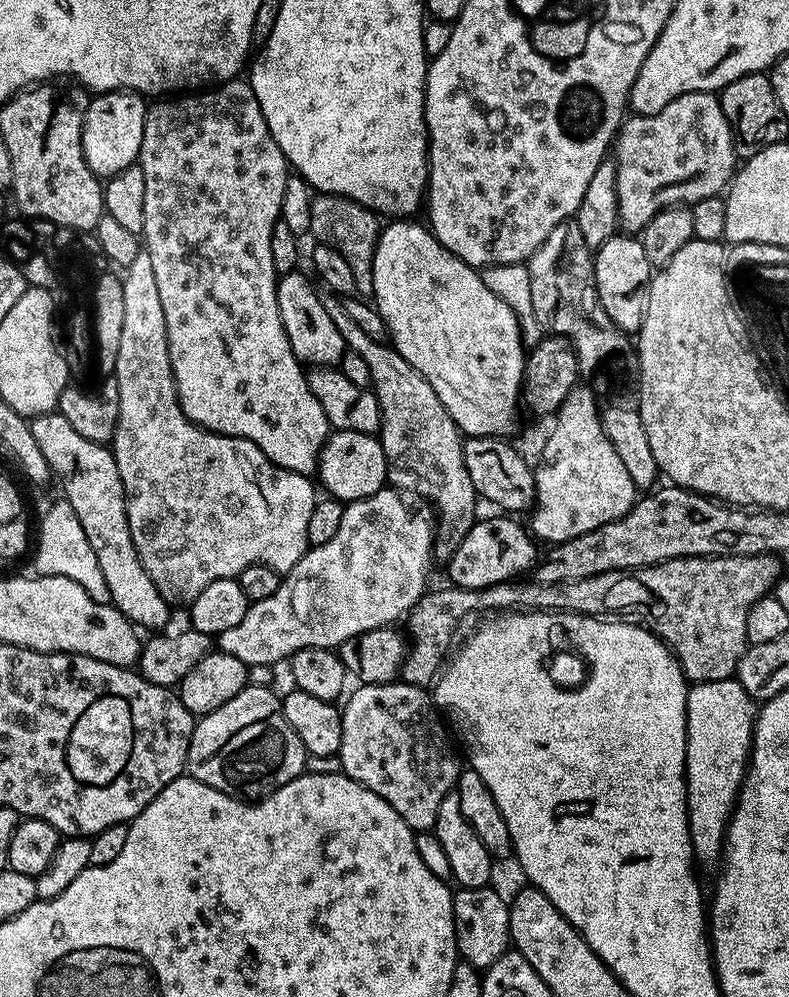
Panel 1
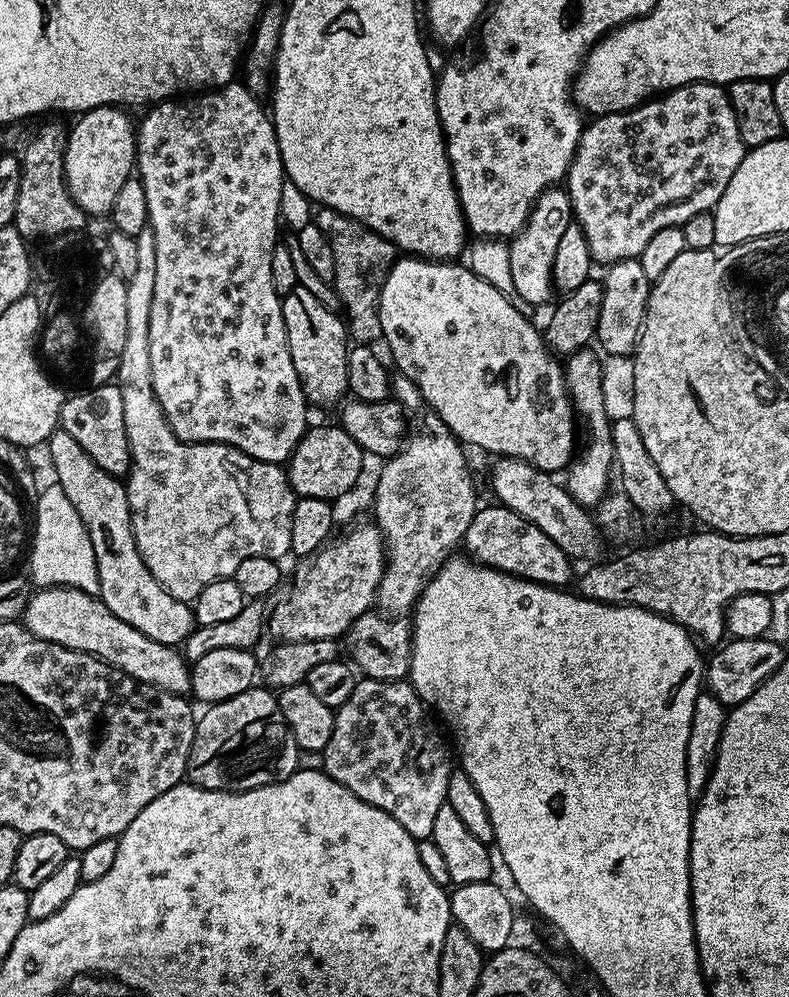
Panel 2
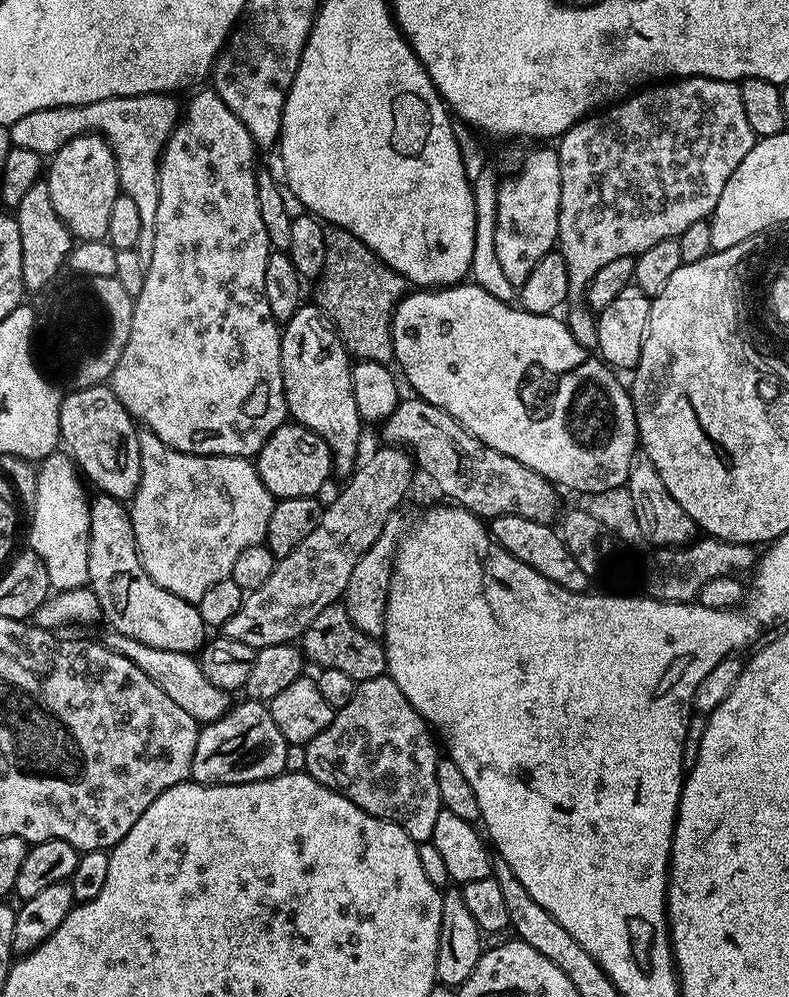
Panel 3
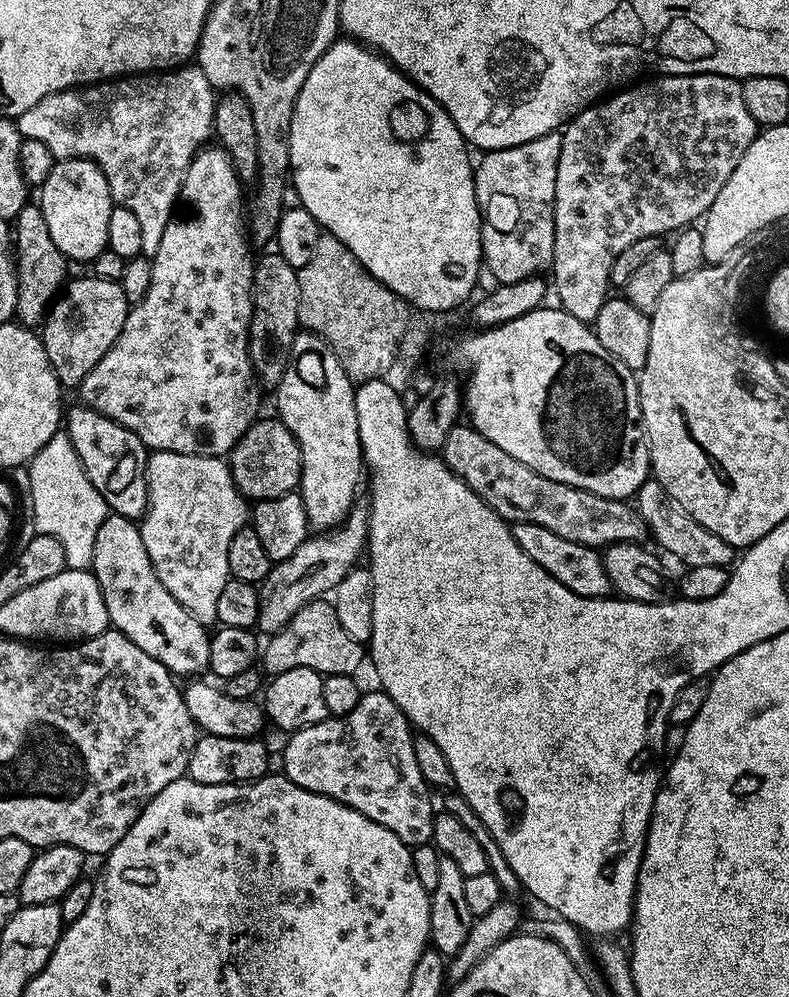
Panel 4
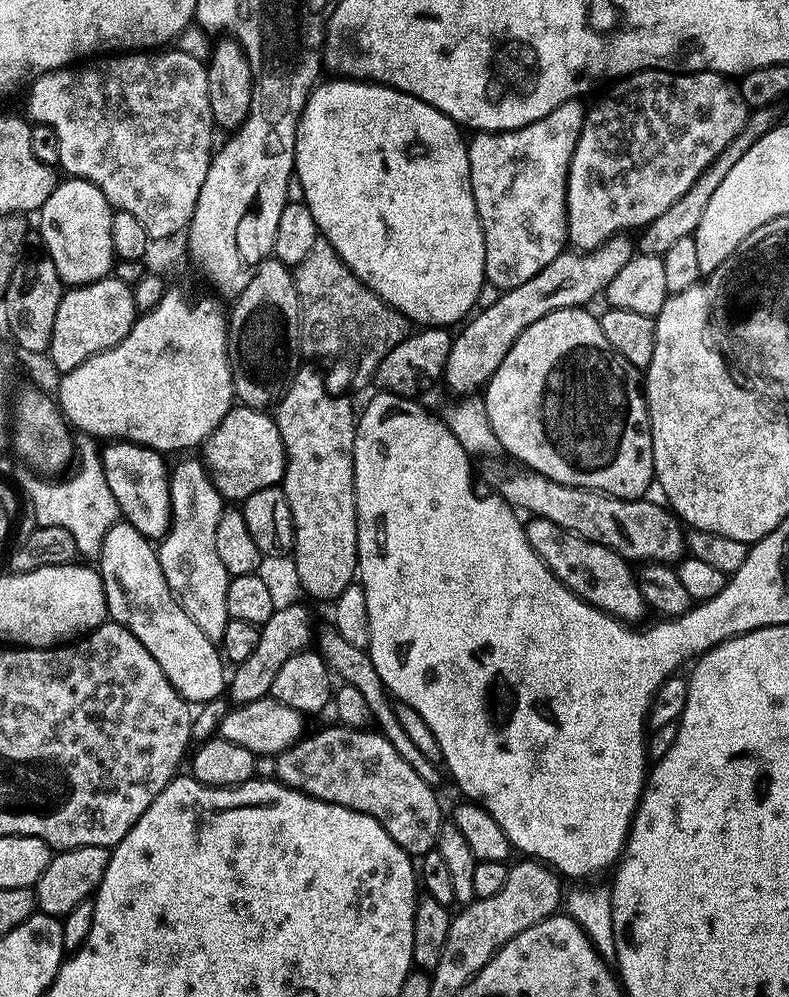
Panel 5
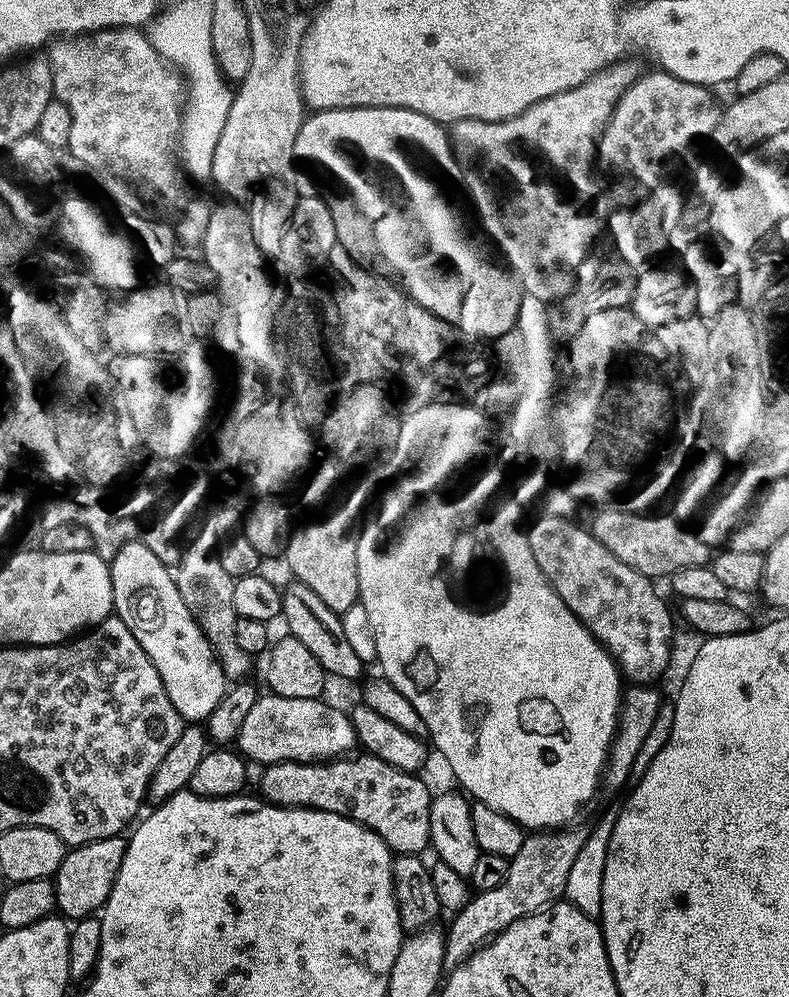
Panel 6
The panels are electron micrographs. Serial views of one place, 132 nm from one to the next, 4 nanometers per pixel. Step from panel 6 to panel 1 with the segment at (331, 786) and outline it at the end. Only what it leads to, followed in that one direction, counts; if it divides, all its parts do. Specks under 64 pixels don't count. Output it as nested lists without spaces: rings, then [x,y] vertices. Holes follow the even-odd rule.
[[[403,682],[361,683],[351,692],[352,689],[343,701],[340,714],[342,746],[338,753],[339,771],[354,778],[354,782],[366,786],[366,790],[374,790],[374,794],[386,798],[386,802],[390,802],[390,806],[394,806],[394,810],[398,810],[401,818],[416,832],[435,829],[438,806],[442,806],[442,798],[446,798],[446,794],[455,789],[462,764],[456,761],[456,752],[448,741],[449,729],[436,705],[432,703],[431,695],[423,688]]]

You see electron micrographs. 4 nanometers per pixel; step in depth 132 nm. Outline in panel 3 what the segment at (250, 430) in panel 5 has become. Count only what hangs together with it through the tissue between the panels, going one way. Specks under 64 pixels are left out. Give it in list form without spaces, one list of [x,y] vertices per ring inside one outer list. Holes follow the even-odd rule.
[[[285,422],[270,434],[262,450],[254,457],[256,473],[262,478],[266,490],[276,500],[289,500],[303,496],[315,497],[316,491],[334,476],[332,448],[312,429],[295,422]]]

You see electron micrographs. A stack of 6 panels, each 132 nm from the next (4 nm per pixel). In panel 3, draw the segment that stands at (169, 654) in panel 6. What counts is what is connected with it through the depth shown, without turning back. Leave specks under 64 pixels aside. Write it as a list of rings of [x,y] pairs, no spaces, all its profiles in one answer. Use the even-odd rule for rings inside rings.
[[[97,495],[89,503],[90,534],[88,535],[88,584],[98,598],[103,619],[112,623],[113,633],[129,636],[146,646],[154,646],[158,650],[178,650],[189,654],[195,653],[205,643],[206,625],[200,617],[197,605],[186,602],[170,590],[162,590],[150,574],[146,574],[143,564],[140,563],[140,551],[136,549],[134,526],[132,525],[131,511],[121,501],[113,496]]]

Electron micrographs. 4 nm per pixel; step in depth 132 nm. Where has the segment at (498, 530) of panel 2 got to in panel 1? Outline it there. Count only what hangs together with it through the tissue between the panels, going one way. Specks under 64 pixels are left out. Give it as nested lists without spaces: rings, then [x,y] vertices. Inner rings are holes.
[[[495,514],[489,520],[477,519],[466,535],[459,537],[456,548],[447,557],[448,576],[457,588],[488,588],[496,583],[515,581],[537,563],[537,541],[531,531],[508,514]]]

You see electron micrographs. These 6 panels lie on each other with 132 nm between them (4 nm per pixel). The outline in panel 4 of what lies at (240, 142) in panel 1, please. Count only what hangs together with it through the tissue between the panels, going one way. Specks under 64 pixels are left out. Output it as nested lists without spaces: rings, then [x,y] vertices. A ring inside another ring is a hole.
[[[205,146],[197,152],[184,172],[184,181],[180,187],[178,211],[173,215],[172,221],[162,230],[162,234],[155,241],[156,256],[151,257],[152,273],[150,274],[150,290],[146,290],[146,298],[142,302],[131,305],[126,318],[126,326],[122,326],[122,334],[106,350],[106,354],[86,374],[81,382],[78,395],[87,407],[98,410],[114,422],[126,426],[138,438],[142,438],[144,447],[158,452],[177,452],[187,456],[219,456],[227,457],[240,435],[257,419],[256,407],[260,404],[258,381],[252,371],[252,363],[248,361],[248,327],[252,321],[252,274],[254,271],[254,255],[248,249],[250,236],[246,231],[246,201],[240,197],[242,181],[236,175],[234,166],[228,161],[228,155],[219,146]]]

